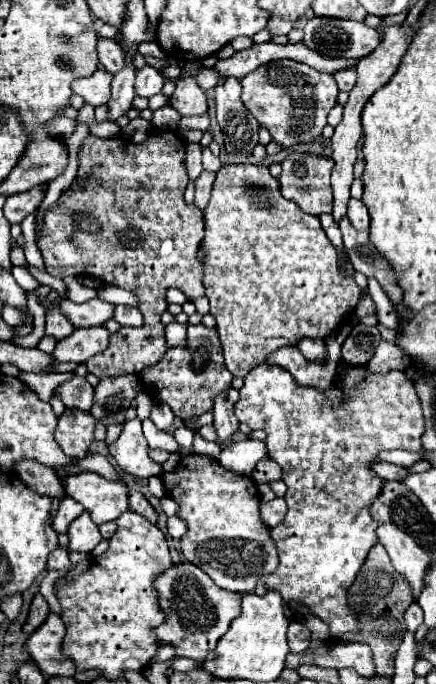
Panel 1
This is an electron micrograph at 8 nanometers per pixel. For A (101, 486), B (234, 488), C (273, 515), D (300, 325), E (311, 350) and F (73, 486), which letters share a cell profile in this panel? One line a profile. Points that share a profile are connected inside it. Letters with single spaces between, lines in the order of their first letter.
A F
B
C
D
E

